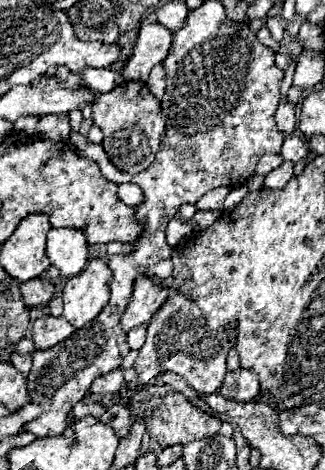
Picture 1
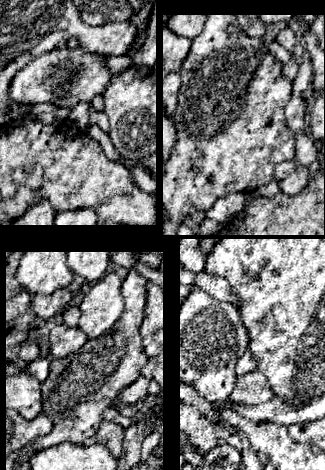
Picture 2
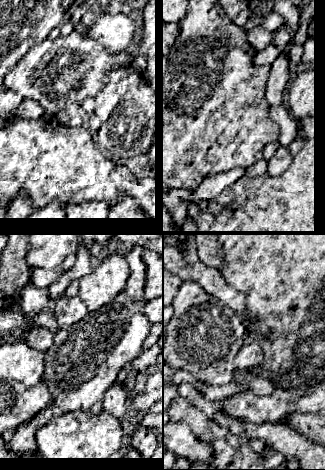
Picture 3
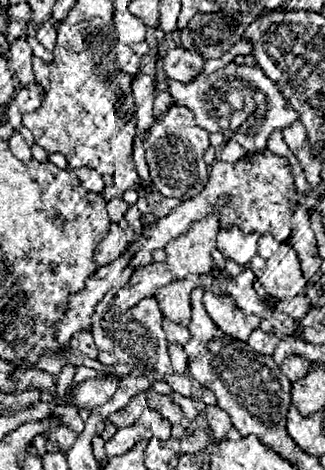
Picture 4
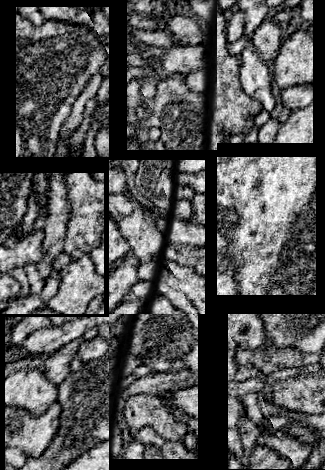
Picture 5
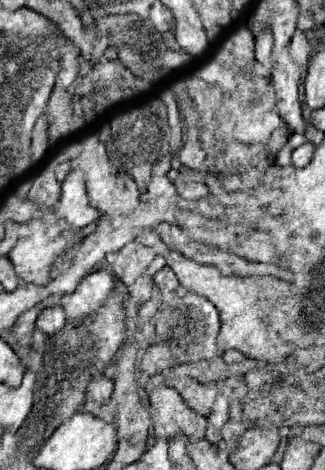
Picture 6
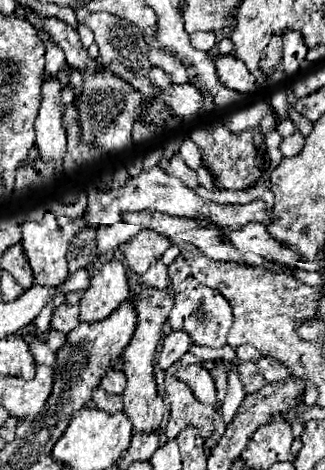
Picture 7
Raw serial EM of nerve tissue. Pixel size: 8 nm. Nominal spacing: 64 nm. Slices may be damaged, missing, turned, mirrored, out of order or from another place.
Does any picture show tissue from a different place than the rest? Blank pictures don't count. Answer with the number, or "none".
none

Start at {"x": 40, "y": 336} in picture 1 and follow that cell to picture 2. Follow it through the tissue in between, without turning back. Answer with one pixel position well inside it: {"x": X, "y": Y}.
{"x": 65, "y": 341}

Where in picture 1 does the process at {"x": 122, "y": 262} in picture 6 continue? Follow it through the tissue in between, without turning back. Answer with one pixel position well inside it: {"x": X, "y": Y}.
{"x": 147, "y": 299}

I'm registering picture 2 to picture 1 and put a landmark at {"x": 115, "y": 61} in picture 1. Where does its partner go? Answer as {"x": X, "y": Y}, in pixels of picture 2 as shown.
{"x": 119, "y": 43}

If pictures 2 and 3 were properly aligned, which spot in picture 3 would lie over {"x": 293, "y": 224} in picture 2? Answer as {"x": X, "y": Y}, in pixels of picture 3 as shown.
{"x": 294, "y": 206}

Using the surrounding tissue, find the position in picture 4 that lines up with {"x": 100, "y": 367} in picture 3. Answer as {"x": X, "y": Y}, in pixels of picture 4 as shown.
{"x": 234, "y": 395}

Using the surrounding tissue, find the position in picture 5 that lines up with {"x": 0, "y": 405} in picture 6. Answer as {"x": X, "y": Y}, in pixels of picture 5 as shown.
{"x": 25, "y": 430}

